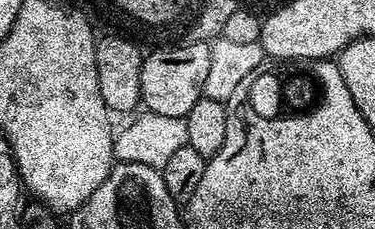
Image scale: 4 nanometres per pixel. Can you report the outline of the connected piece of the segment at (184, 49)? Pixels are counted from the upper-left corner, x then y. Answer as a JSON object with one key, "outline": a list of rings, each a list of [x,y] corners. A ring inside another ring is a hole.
{"outline":[[[209,42],[176,44],[174,46],[158,45],[154,52],[147,54],[142,60],[140,69],[141,106],[152,113],[160,113],[164,117],[186,118],[186,114],[196,105],[196,101],[203,99],[204,81],[207,80],[211,44]]]}

